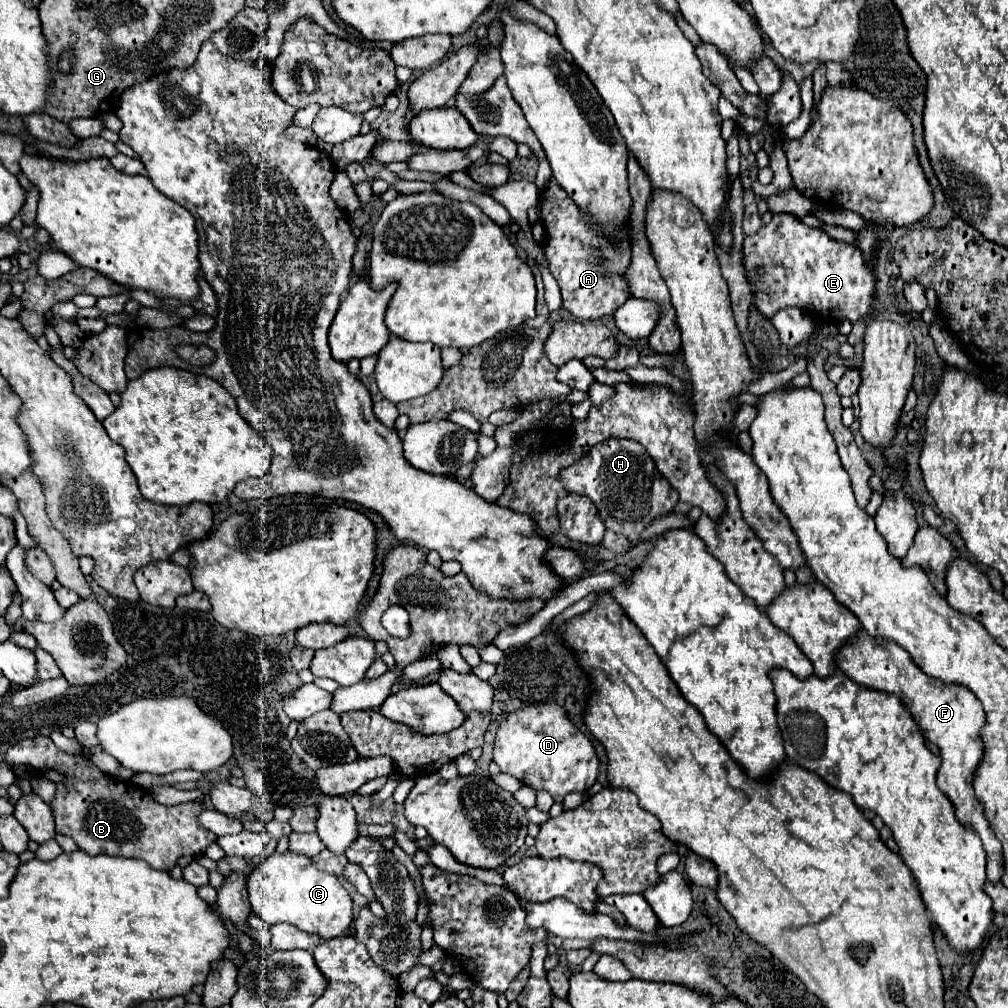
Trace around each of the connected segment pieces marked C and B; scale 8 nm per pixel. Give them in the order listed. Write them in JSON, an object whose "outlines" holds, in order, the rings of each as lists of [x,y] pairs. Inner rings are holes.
{"outlines":[[[[273,854],[265,858],[247,878],[247,890],[253,912],[257,912],[267,926],[287,922],[295,928],[317,934],[321,940],[341,938],[349,932],[353,922],[353,902],[337,876],[321,872],[313,866],[311,858],[303,854]]],[[[49,736],[19,740],[5,752],[5,756],[9,764],[31,764],[37,774],[43,774],[57,784],[57,794],[51,804],[57,832],[71,836],[77,846],[91,856],[111,854],[139,858],[155,870],[169,872],[181,856],[201,856],[207,846],[217,840],[213,832],[197,826],[199,802],[177,804],[175,808],[163,806],[155,802],[147,790],[107,776],[85,756],[61,752]]]]}

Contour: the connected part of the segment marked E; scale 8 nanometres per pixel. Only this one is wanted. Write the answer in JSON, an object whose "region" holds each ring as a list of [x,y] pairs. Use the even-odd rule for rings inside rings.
{"region":[[[773,214],[773,220],[765,224],[755,236],[743,240],[743,264],[751,280],[751,290],[757,302],[757,308],[763,316],[771,318],[775,312],[787,306],[799,306],[807,312],[815,312],[823,322],[859,322],[869,314],[875,304],[877,274],[873,266],[863,258],[863,252],[855,244],[839,242],[827,236],[825,230],[807,226],[799,216],[793,214]]]}

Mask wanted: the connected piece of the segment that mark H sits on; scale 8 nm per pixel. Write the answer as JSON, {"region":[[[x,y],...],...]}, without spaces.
{"region":[[[607,438],[571,466],[561,468],[559,478],[567,492],[585,494],[593,500],[607,530],[627,536],[633,544],[641,540],[643,530],[651,526],[655,518],[671,514],[679,502],[677,492],[659,476],[651,456],[635,440]]]}

